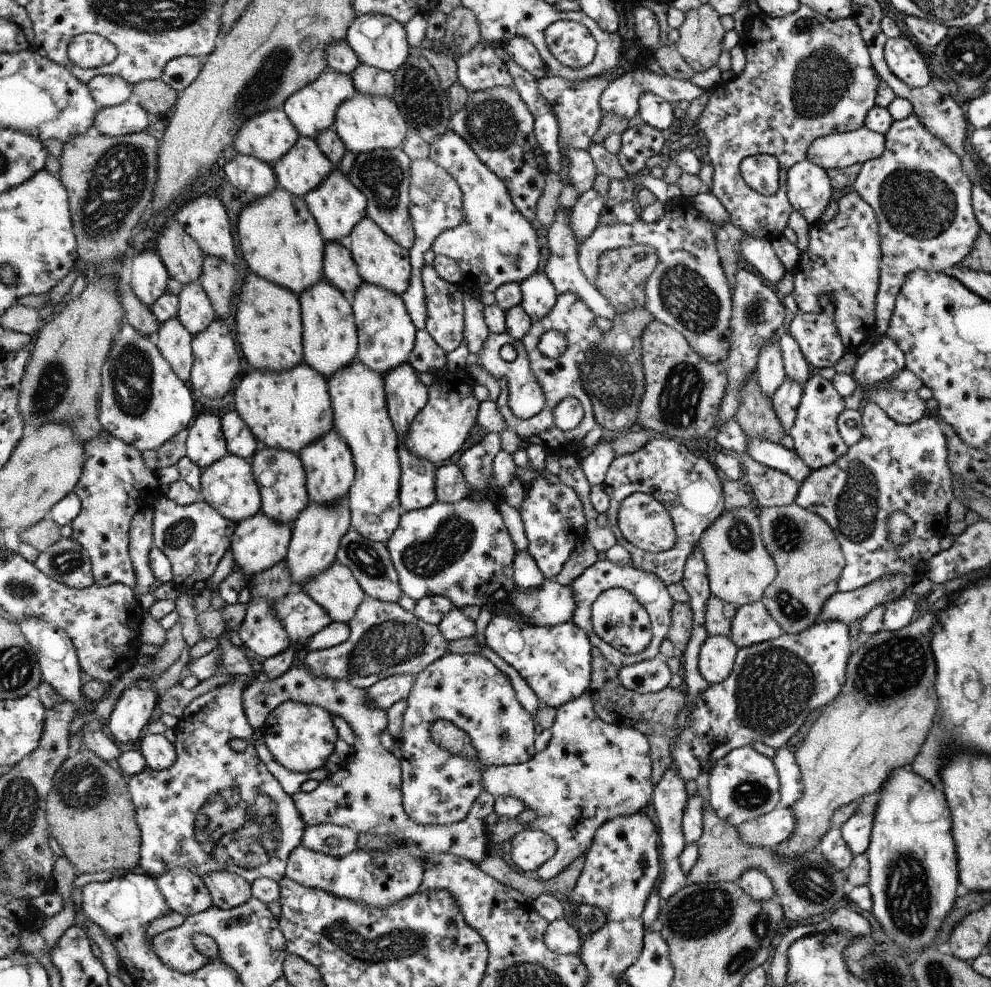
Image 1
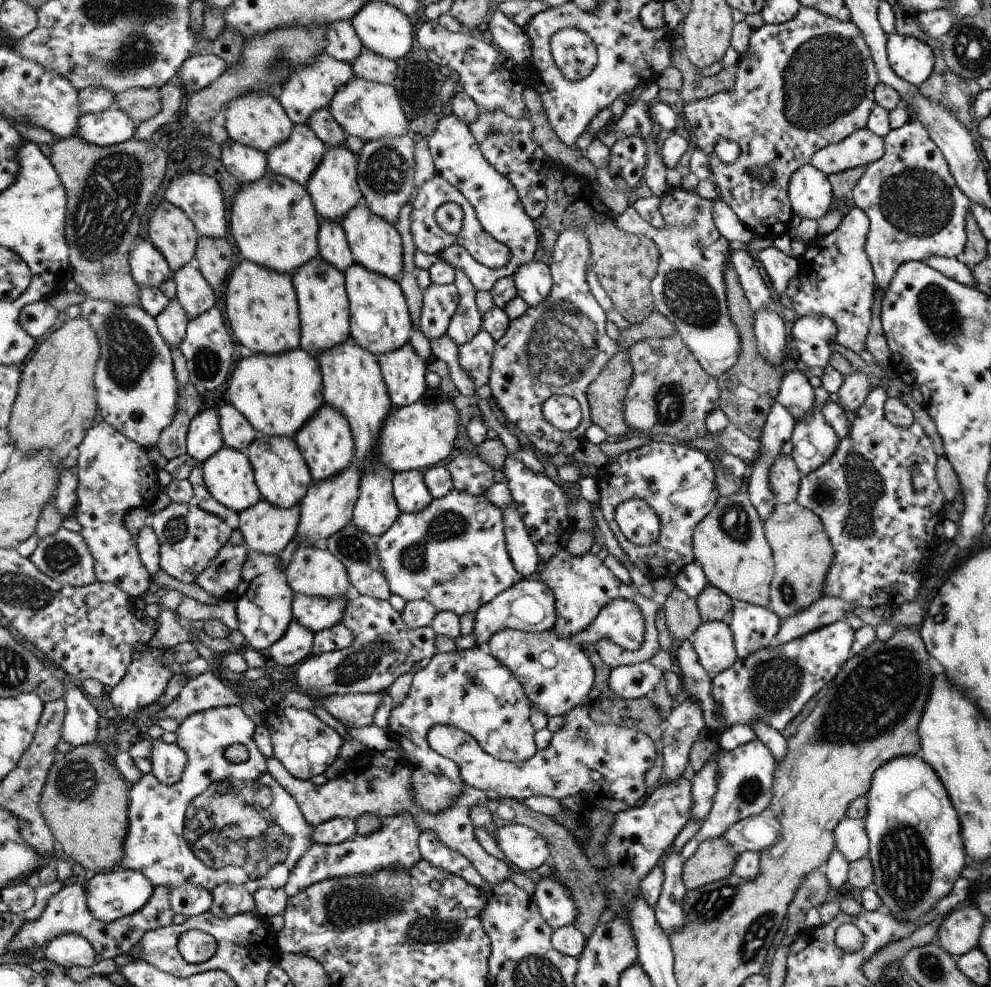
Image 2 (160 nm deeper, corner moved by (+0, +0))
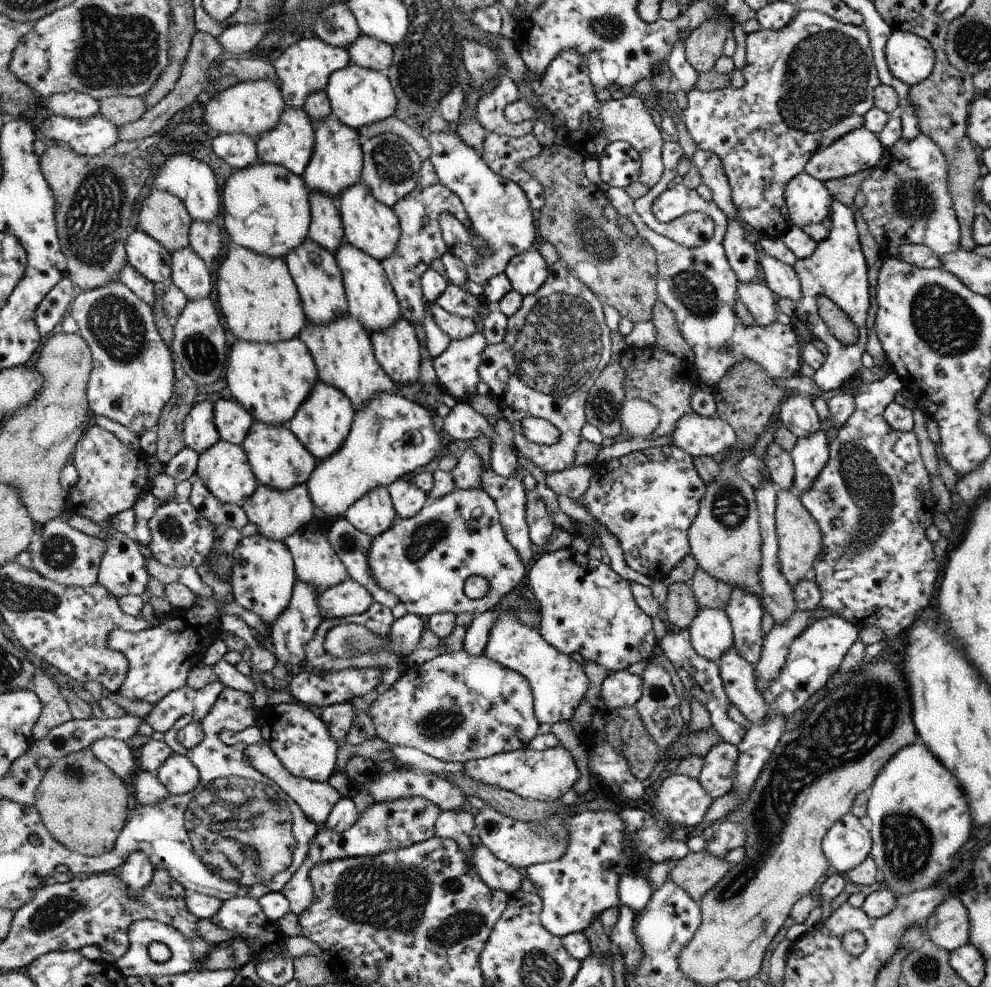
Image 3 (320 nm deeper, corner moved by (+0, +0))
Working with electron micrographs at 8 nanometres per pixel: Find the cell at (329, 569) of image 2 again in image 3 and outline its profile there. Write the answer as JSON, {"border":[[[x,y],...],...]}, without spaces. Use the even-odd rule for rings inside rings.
{"border":[[[315,512],[311,524],[306,524],[298,532],[283,540],[293,556],[297,580],[313,584],[318,592],[324,592],[324,590],[341,584],[342,581],[349,578],[348,567],[341,561],[341,557],[333,549],[333,545],[329,541],[329,526],[332,521],[333,518],[330,518],[330,516]]]}

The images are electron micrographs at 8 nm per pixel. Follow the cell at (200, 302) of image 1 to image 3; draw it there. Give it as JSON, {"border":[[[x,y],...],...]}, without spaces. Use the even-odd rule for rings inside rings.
{"border":[[[185,246],[172,254],[172,282],[189,299],[201,299],[212,292],[212,276],[204,260]]]}

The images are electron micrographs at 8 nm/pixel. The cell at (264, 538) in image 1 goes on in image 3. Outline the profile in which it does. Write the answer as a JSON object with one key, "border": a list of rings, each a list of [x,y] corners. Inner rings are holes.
{"border":[[[302,483],[285,491],[260,485],[252,497],[241,503],[241,507],[246,511],[249,522],[253,522],[260,528],[259,533],[277,541],[283,541],[286,537],[298,532],[306,524],[311,524],[316,509],[307,483]]]}

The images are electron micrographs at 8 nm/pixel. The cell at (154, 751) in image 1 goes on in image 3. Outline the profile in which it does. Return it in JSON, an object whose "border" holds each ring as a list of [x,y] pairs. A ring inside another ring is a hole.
{"border":[[[174,750],[155,772],[170,795],[183,795],[198,788],[199,770],[186,756]]]}

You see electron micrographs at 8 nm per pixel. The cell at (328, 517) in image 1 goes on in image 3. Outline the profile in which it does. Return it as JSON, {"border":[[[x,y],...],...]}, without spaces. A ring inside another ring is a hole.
{"border":[[[378,393],[369,404],[356,409],[346,442],[332,456],[318,462],[307,486],[315,512],[340,518],[369,490],[388,487],[406,474],[426,466],[438,452],[440,438],[432,426],[428,406],[411,401],[400,393]]]}

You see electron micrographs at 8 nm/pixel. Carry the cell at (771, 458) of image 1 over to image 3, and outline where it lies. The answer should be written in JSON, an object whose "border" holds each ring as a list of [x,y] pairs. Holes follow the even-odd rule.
{"border":[[[697,412],[685,414],[673,431],[672,444],[693,457],[718,459],[739,446],[734,430],[720,417],[705,417]]]}

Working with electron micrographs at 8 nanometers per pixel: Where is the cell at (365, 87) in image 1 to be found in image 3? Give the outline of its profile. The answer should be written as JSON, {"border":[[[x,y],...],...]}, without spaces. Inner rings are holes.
{"border":[[[360,33],[348,51],[352,62],[364,68],[383,72],[392,62],[393,46],[366,33]]]}

